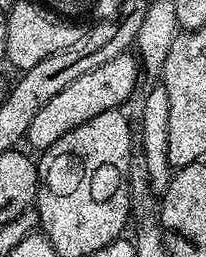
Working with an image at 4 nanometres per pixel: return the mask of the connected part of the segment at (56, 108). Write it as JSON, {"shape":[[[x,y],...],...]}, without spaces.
{"shape":[[[132,51],[119,54],[119,58],[111,58],[111,62],[103,62],[103,66],[95,66],[95,70],[87,70],[87,74],[82,74],[79,78],[75,78],[75,82],[63,86],[63,90],[59,90],[59,94],[55,94],[55,98],[50,98],[39,109],[39,114],[35,114],[35,119],[31,121],[27,144],[37,148],[36,150],[47,149],[55,142],[59,142],[59,138],[63,138],[63,134],[75,130],[75,126],[83,126],[83,122],[91,122],[91,118],[95,118],[95,114],[103,114],[112,108],[120,109],[125,106],[121,104],[127,103],[137,88],[137,72],[139,73],[139,61]]]}

